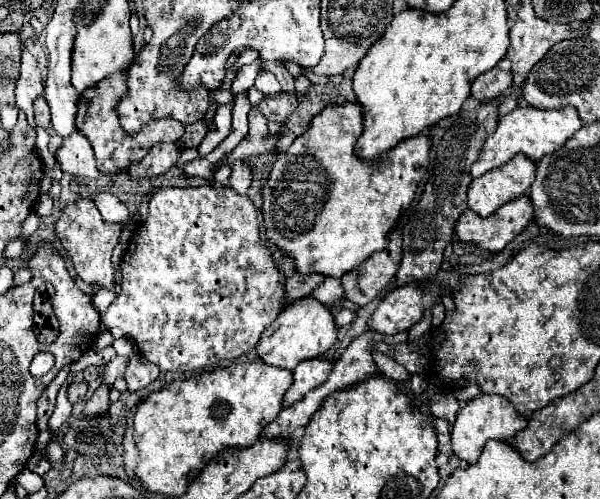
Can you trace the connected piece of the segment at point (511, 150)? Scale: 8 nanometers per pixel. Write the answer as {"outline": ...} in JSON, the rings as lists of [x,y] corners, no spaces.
{"outline":[[[517,106],[513,112],[509,112],[507,116],[503,116],[499,120],[497,130],[487,138],[487,142],[479,154],[479,160],[471,166],[471,178],[483,176],[485,172],[505,164],[507,160],[511,160],[519,152],[523,152],[531,160],[539,162],[543,156],[551,154],[561,144],[565,144],[565,140],[569,140],[581,126],[583,126],[583,122],[573,106],[565,106],[559,110],[541,110],[541,108],[533,108],[533,106],[525,106],[525,108]]]}

